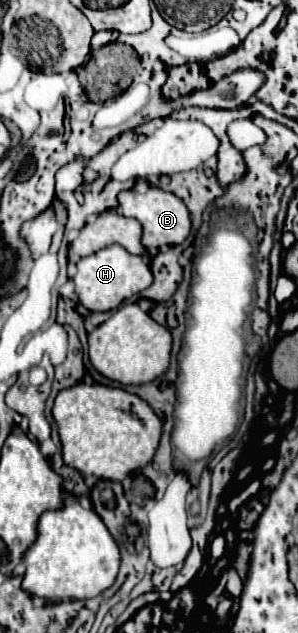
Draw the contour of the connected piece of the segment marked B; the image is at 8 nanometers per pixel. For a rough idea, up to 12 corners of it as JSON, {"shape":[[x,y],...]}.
{"shape":[[150,184],[119,192],[117,212],[141,224],[145,250],[181,244],[191,218],[181,198]]}

